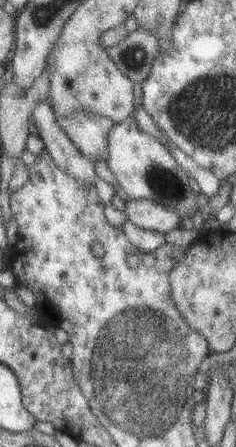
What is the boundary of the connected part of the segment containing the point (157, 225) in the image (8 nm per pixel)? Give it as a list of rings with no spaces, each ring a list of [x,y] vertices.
[[[125,200],[125,215],[127,221],[141,230],[158,232],[166,235],[180,228],[180,216],[175,210],[170,210],[155,200]]]

